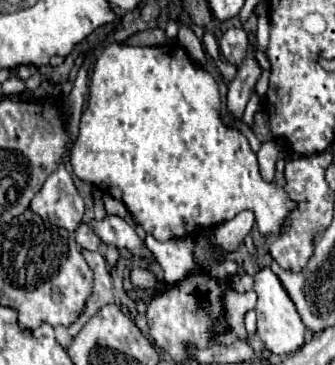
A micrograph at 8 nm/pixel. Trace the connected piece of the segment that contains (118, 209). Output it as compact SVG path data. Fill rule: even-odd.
M108 197L108 199L104 199L106 203L106 211L110 213L110 215L118 215L118 217L126 217L128 215L128 209L124 207L124 203L120 203L120 201L116 201L116 199L112 199L112 197Z

